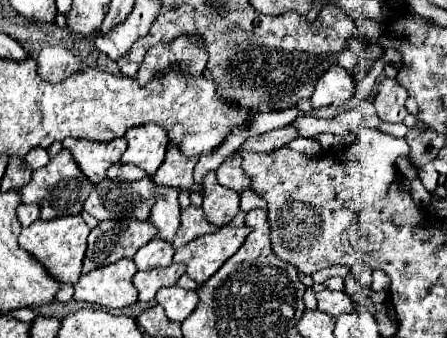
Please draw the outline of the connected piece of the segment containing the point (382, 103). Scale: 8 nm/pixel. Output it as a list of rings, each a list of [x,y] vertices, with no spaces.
[[[384,77],[376,89],[376,97],[374,97],[374,105],[378,111],[378,117],[382,121],[390,121],[390,123],[402,123],[404,117],[408,115],[404,101],[408,97],[408,91],[398,85],[396,79],[388,79]]]

